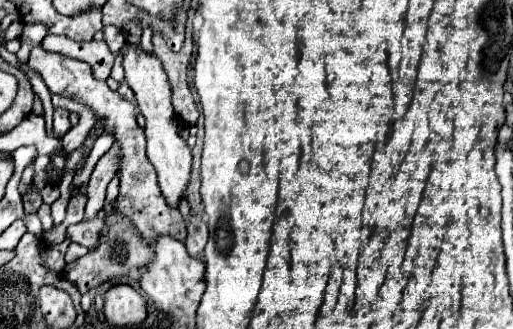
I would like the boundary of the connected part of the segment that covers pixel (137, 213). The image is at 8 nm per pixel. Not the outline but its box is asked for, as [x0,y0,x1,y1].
[28,45,186,245]

